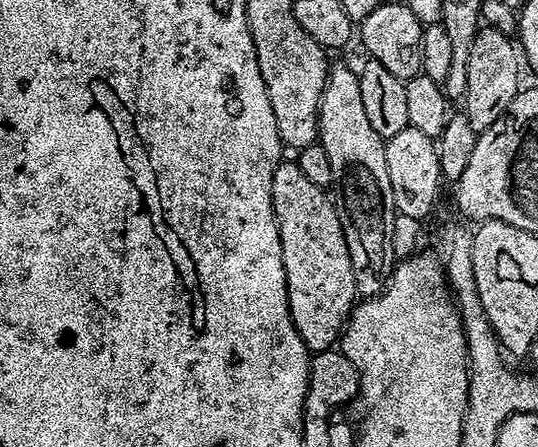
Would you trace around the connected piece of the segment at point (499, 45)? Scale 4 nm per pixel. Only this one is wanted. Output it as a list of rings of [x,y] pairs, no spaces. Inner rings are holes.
[[[488,25],[478,29],[467,60],[467,88],[463,99],[463,113],[471,120],[471,128],[478,132],[485,130],[509,110],[511,100],[515,100],[522,85],[517,58],[519,62],[518,49],[510,37]]]

